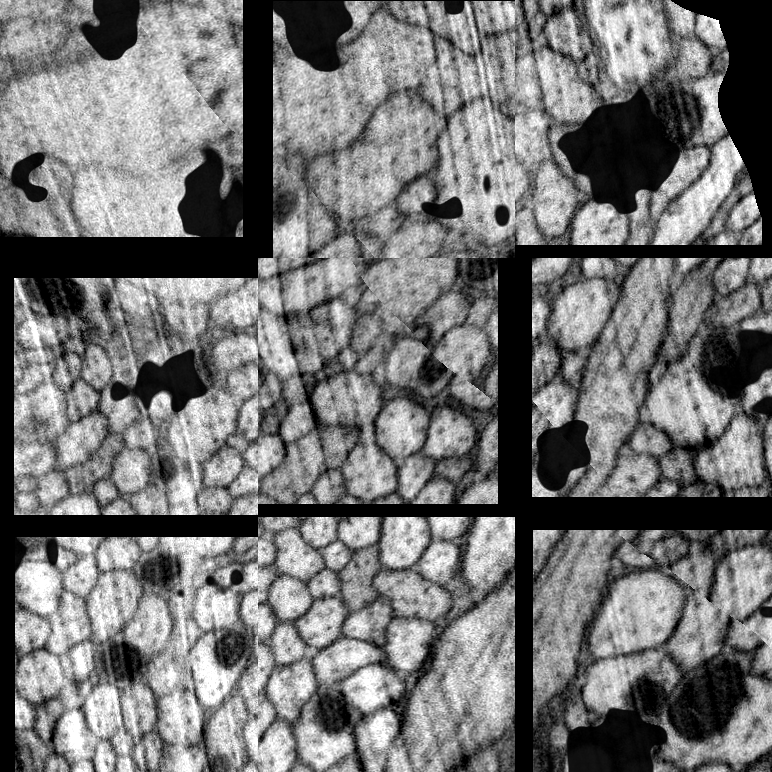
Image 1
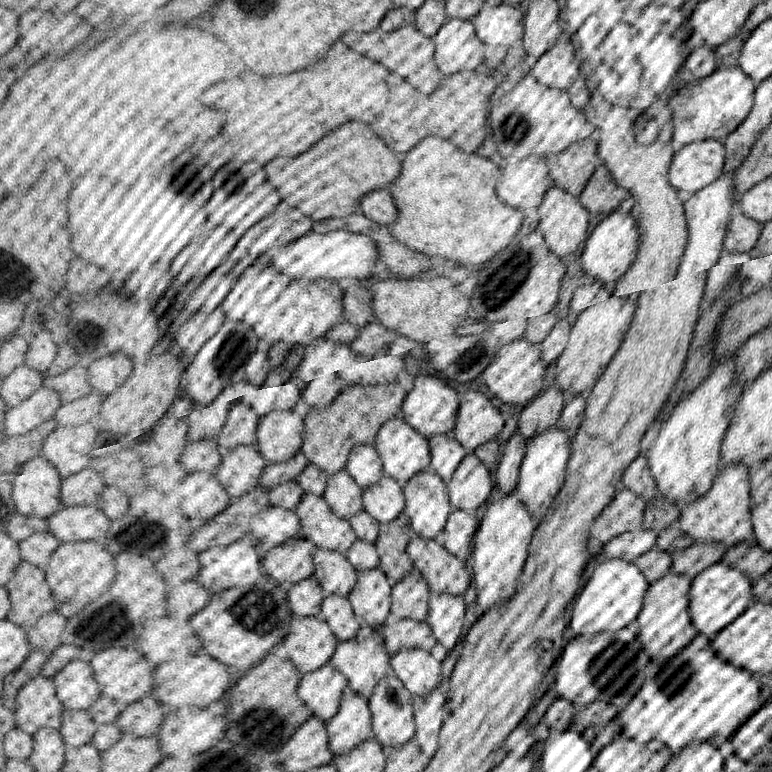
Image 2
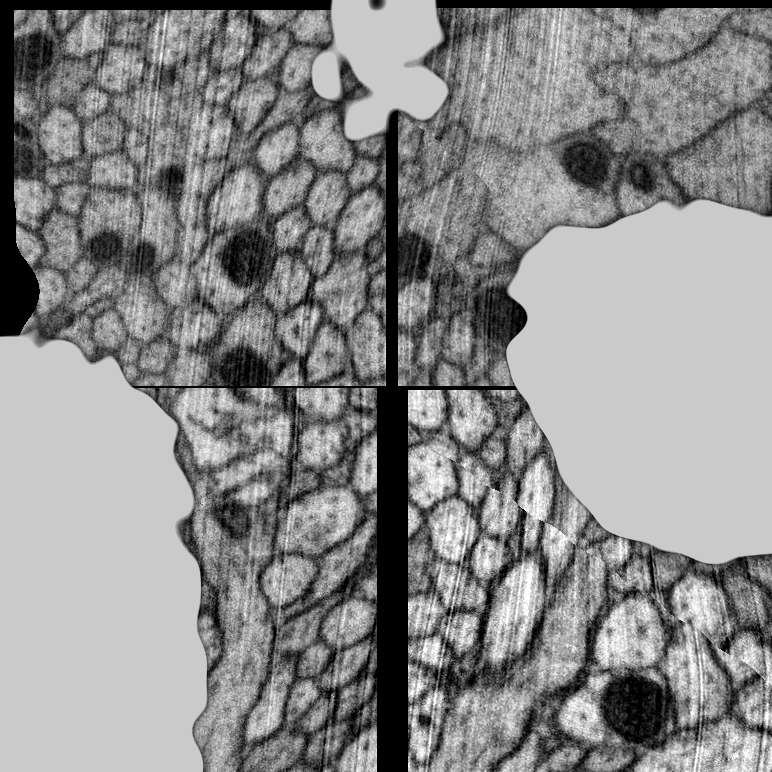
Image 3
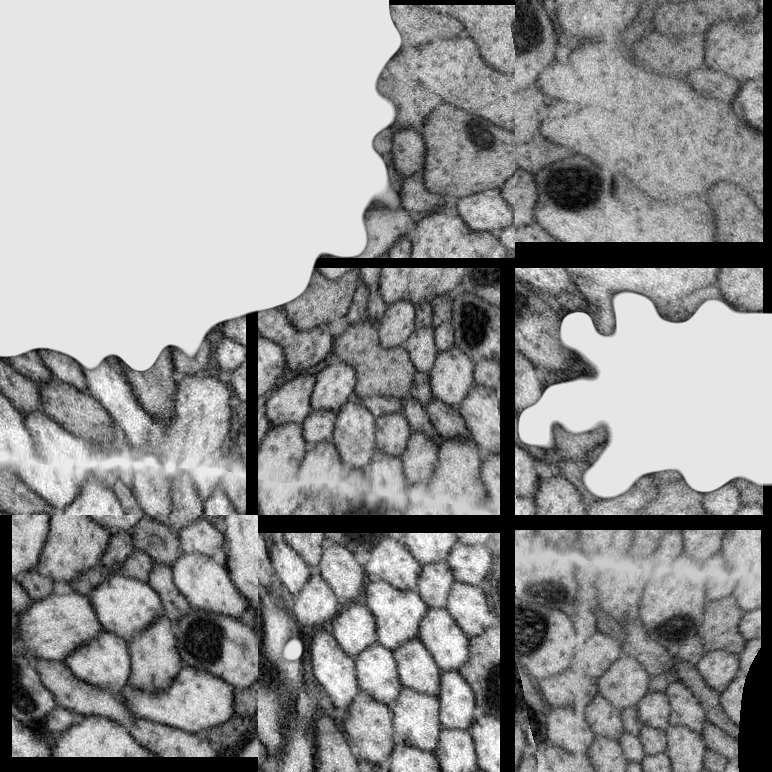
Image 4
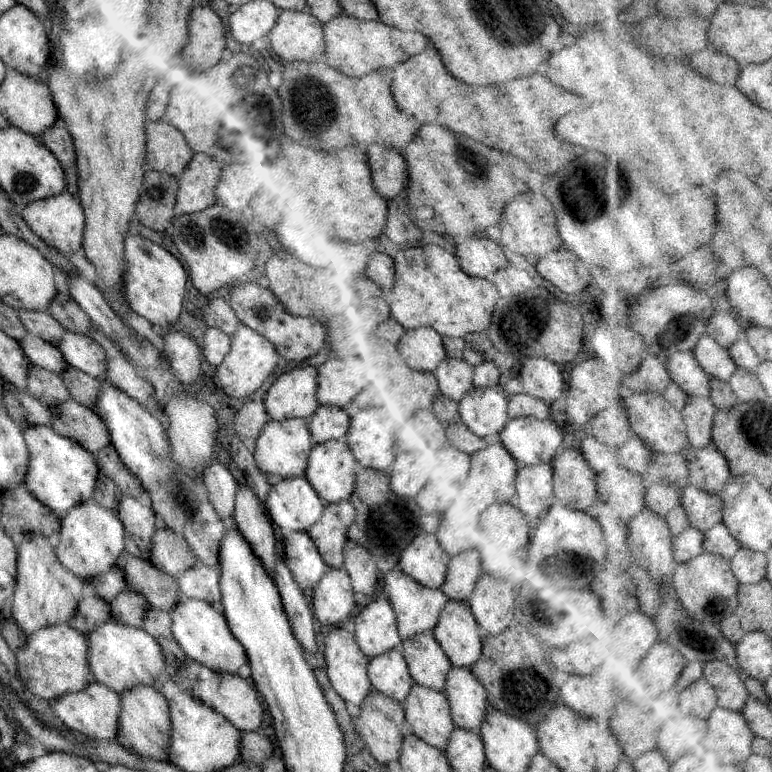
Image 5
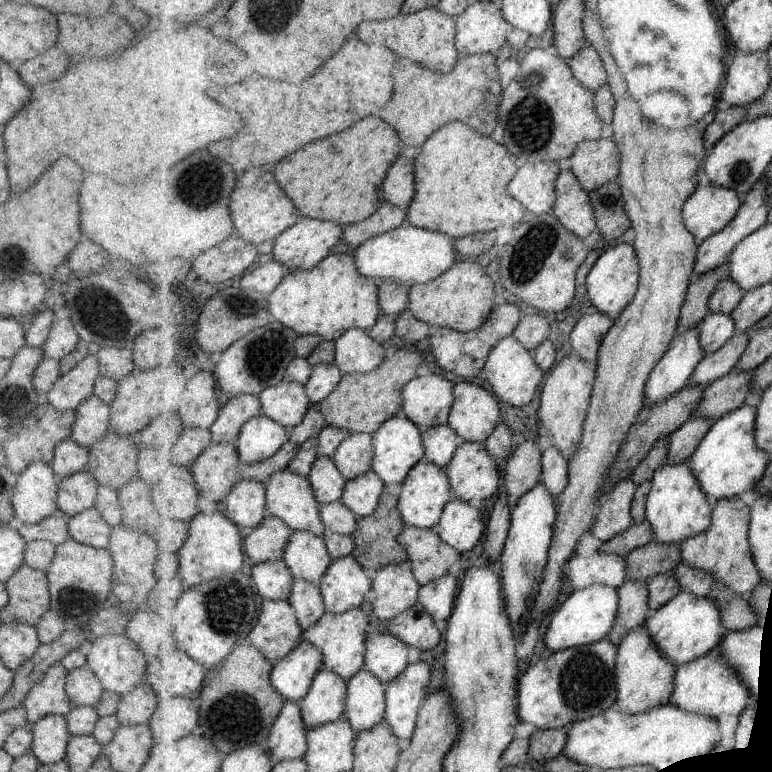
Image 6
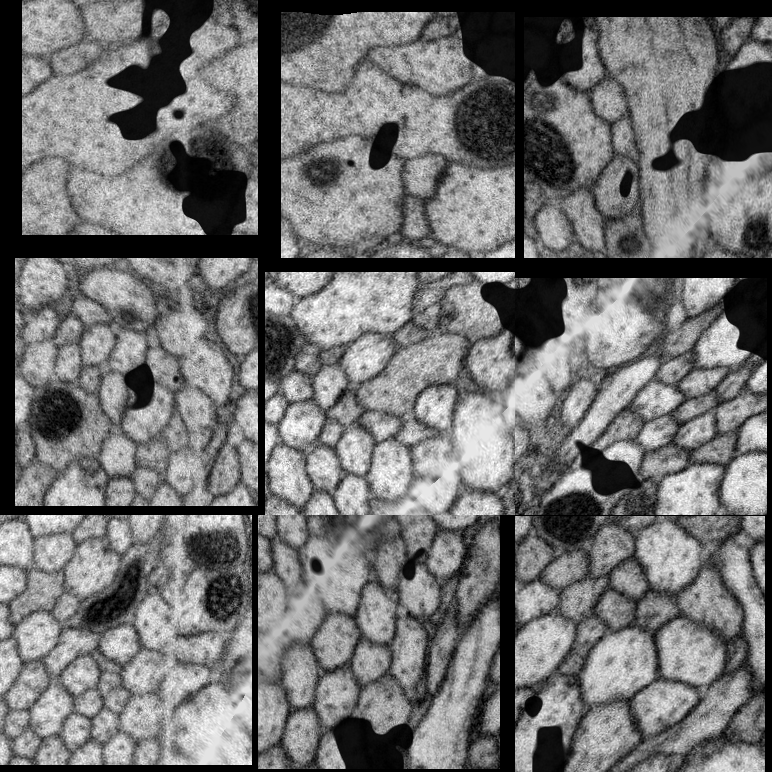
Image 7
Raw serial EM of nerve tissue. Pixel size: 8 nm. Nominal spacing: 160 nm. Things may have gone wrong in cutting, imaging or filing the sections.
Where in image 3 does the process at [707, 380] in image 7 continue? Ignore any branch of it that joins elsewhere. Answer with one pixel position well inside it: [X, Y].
[346, 667]

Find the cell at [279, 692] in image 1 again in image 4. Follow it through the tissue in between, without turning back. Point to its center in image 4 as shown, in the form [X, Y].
[395, 610]

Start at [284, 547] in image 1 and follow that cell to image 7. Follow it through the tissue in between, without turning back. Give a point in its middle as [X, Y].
[288, 474]

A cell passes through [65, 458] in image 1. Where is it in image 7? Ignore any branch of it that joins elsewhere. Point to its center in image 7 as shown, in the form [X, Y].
[131, 348]

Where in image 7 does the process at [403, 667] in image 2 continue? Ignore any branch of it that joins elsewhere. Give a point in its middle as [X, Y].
[376, 618]

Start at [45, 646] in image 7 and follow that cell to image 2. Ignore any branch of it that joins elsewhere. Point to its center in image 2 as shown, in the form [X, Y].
[5, 646]

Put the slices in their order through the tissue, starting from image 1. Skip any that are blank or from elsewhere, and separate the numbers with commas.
1, 2, 3, 6, 4, 5, 7

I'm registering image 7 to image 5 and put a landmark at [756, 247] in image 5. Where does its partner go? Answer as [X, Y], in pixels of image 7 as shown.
[38, 222]

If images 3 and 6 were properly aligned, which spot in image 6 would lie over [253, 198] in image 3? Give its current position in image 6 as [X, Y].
[231, 555]

